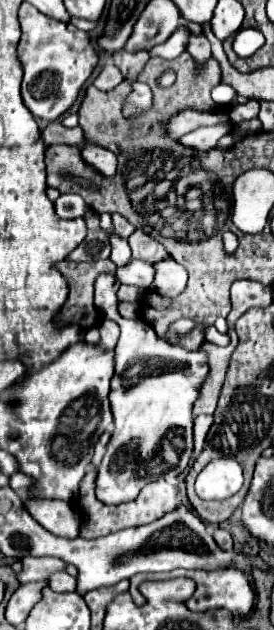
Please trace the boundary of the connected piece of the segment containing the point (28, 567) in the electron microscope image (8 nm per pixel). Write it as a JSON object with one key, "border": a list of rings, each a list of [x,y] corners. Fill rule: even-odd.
{"border":[[[28,556],[26,560],[22,560],[22,572],[18,574],[18,580],[20,580],[20,584],[38,582],[38,580],[46,580],[50,574],[60,572],[60,570],[66,570],[64,560]]]}

